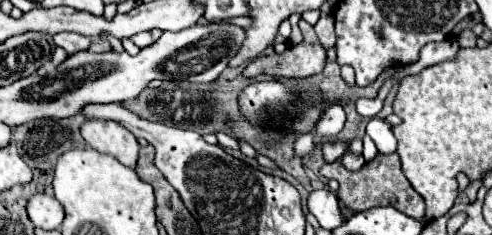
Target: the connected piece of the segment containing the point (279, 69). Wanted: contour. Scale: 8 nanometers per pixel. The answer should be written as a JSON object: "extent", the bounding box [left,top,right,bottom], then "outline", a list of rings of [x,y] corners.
{"extent":[244,20,326,78],"outline":[[[300,20],[300,30],[304,40],[290,46],[284,54],[268,54],[254,58],[244,76],[252,78],[258,74],[268,74],[272,78],[308,78],[318,74],[326,64],[326,50],[320,46],[312,24]]]}

